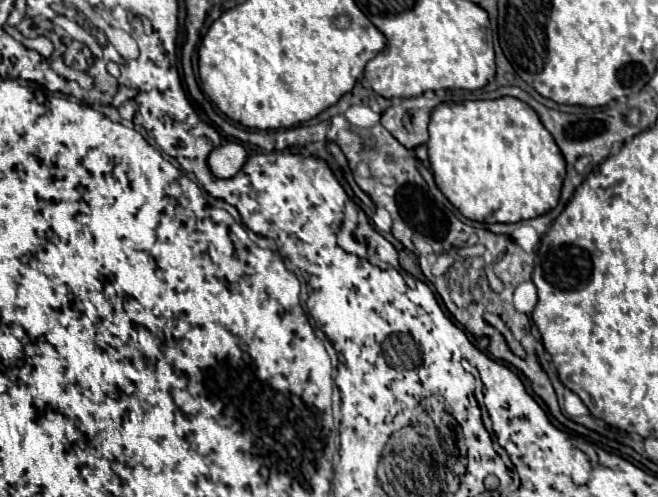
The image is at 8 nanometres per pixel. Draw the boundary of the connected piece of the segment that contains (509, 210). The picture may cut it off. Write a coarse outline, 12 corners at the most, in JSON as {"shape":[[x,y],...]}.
{"shape":[[526,102],[441,103],[440,192],[476,222],[556,208],[566,162]]}

